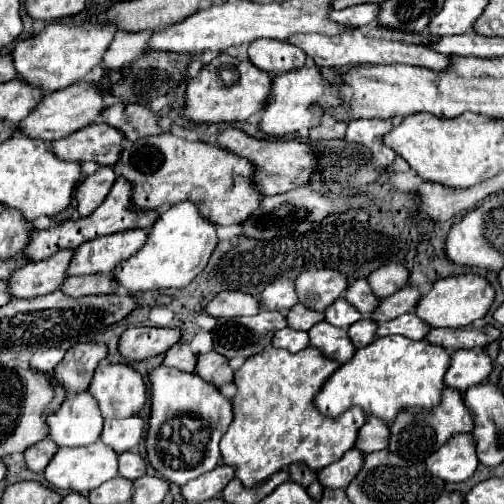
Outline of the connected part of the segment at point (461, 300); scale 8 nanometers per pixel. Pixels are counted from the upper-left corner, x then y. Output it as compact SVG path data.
M461 274L461 276L449 276L443 280L437 280L433 288L419 298L415 306L417 318L421 318L431 328L461 328L471 324L477 318L483 318L493 302L493 288L491 284L477 276L477 274Z

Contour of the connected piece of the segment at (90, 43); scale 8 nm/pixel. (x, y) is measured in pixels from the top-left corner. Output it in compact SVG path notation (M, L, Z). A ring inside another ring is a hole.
M91 18L83 24L51 22L37 36L29 36L17 42L13 50L17 76L27 80L29 84L43 88L45 92L67 88L77 80L85 78L87 72L91 72L101 64L103 54L107 52L115 34L117 34L117 24L109 20L99 22L97 18Z

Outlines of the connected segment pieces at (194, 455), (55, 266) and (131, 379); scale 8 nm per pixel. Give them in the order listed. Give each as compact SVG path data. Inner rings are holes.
M159 366L149 372L151 416L145 438L147 462L167 482L187 484L219 464L219 440L233 422L233 408L219 390L197 374Z
M59 250L55 256L39 262L29 262L11 274L9 284L15 298L35 298L45 296L67 280L67 268L73 260L73 250Z
M127 364L99 366L87 392L97 400L105 420L135 416L147 400L143 376Z

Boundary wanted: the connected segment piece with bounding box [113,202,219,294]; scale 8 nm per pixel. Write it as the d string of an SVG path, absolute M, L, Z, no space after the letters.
M179 202L167 208L149 230L147 244L129 260L113 270L115 280L127 288L129 294L161 288L185 288L205 266L217 248L217 226L199 212L197 202Z

